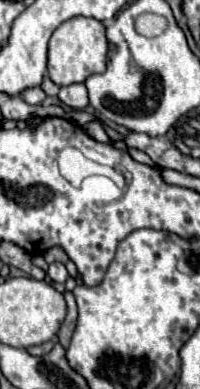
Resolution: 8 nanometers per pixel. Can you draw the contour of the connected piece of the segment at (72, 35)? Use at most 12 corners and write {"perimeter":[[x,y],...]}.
{"perimeter":[[96,19],[64,21],[48,43],[48,77],[84,83],[106,71]]}

